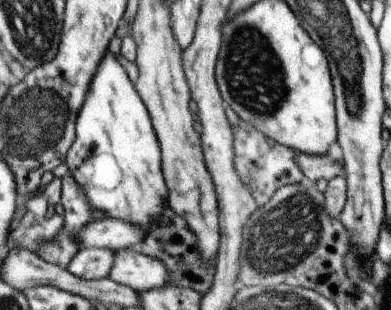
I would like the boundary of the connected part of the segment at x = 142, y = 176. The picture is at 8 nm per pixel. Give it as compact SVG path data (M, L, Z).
M107 53L100 64L91 93L80 112L80 125L75 125L75 129L80 129L80 137L76 137L76 145L71 145L72 153L68 153L69 175L83 186L94 209L102 211L106 218L122 219L132 225L140 225L148 237L148 233L156 229L156 221L160 221L169 206L170 190L163 173L162 147L154 125L150 125L142 95L138 89L134 89L124 67L112 53Z

